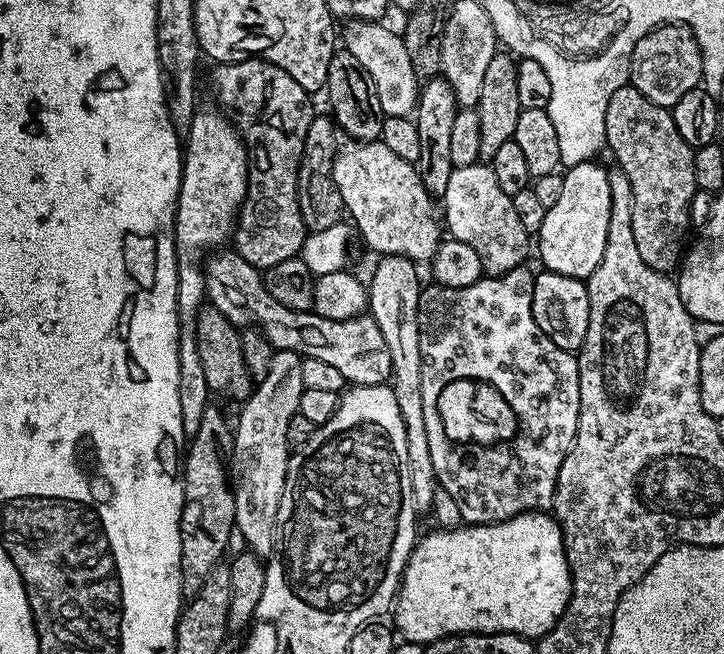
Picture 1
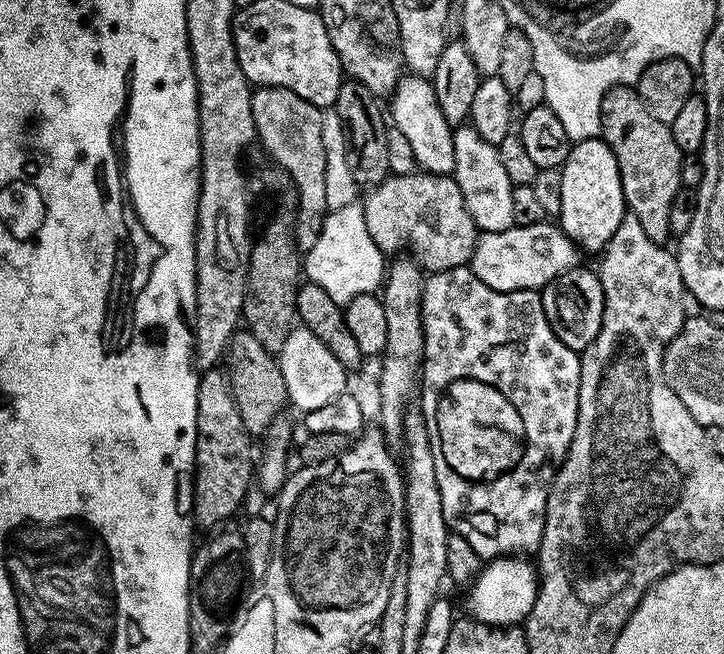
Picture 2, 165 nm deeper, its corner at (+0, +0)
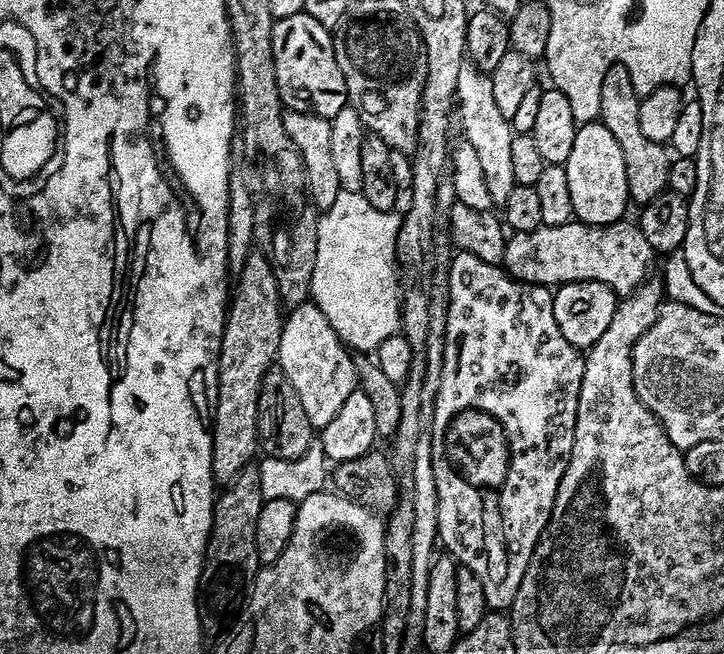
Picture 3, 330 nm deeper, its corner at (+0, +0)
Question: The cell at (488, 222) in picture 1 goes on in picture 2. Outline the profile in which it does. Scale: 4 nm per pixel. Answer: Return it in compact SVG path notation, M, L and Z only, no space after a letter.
M471 126L457 127L452 137L456 167L454 178L458 182L458 190L462 190L466 210L470 210L470 218L474 218L477 229L480 232L497 232L513 227L514 202L510 194L514 185L502 167L499 147L486 142L486 138L482 138L482 134L478 134L478 130Z

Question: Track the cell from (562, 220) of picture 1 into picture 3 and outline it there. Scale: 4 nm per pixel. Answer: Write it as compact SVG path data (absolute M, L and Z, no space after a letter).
M599 122L591 124L579 125L574 134L574 150L570 150L570 158L563 164L566 170L566 183L570 185L570 206L572 207L572 215L579 223L582 224L614 224L621 219L620 216L627 208L630 208L628 199L628 183L626 182L626 162L622 162L622 149L618 147L618 141L614 139L614 134L610 134L610 130L606 130L606 126Z

